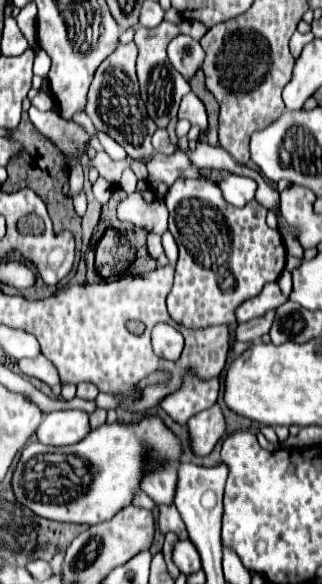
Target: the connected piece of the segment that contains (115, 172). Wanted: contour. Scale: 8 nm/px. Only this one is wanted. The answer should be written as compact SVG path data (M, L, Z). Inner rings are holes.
M99 151L95 158L88 160L88 164L86 164L86 170L97 168L100 177L105 178L109 182L113 182L113 185L117 185L124 170L129 168L135 161L146 165L148 160L134 160L133 158L127 157L120 161L114 161L106 152Z

